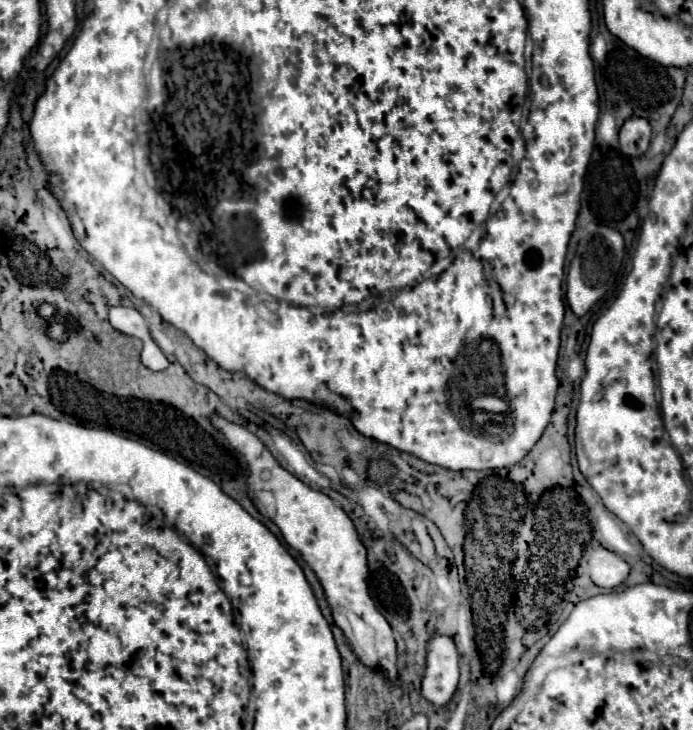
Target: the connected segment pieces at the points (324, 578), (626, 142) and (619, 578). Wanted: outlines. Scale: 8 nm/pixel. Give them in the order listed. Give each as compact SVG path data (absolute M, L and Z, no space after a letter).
M214 416L212 422L230 440L232 448L246 456L250 470L248 476L250 488L272 492L276 514L284 512L284 540L302 554L302 558L312 566L312 570L320 578L334 622L344 630L358 658L366 666L384 670L390 680L397 678L397 646L393 631L383 614L376 610L372 597L368 596L366 548L358 538L352 520L346 516L342 508L334 506L334 502L326 494L312 490L294 474L284 470L276 462L276 458L268 452L268 448L252 432L220 416Z
M630 118L620 128L620 150L626 156L638 158L648 150L650 144L650 124L644 118Z
M606 548L592 550L588 566L590 566L592 582L596 586L610 588L610 590L618 588L630 572L630 566L626 564L626 560L622 556L618 556L616 552L606 550Z

